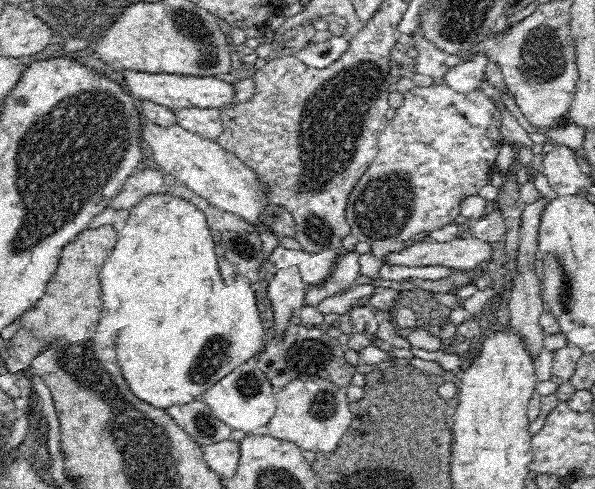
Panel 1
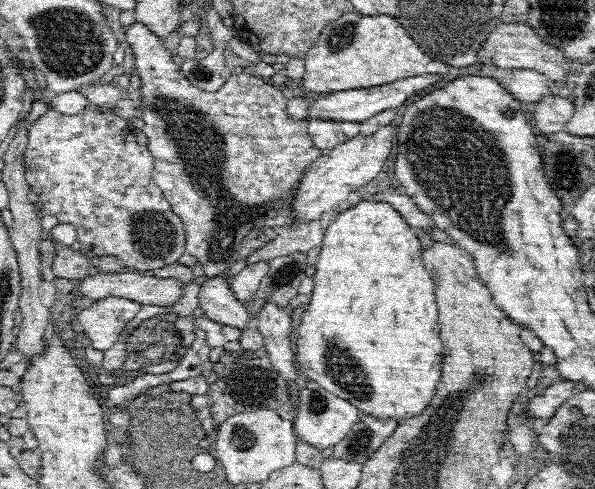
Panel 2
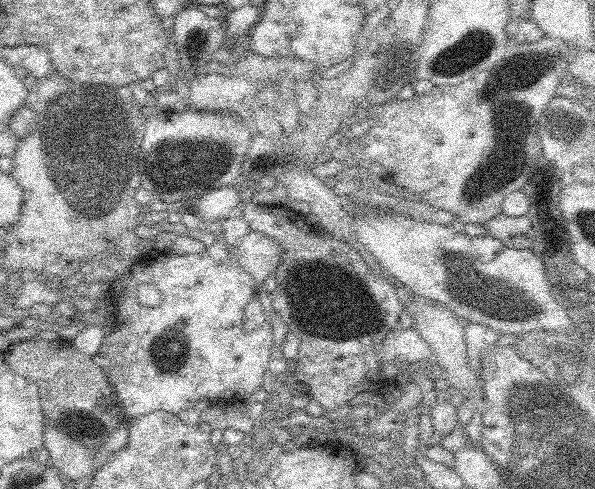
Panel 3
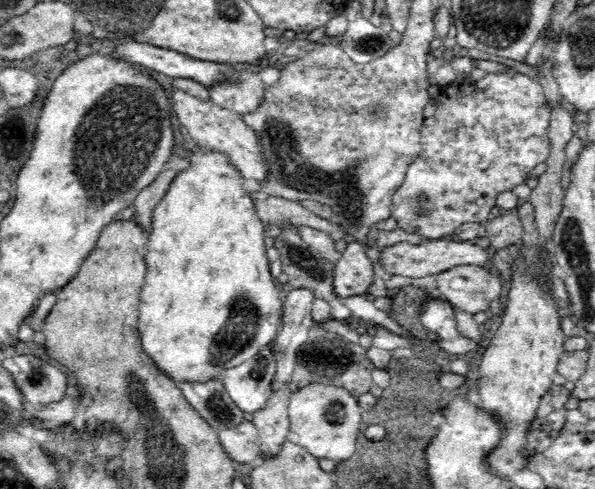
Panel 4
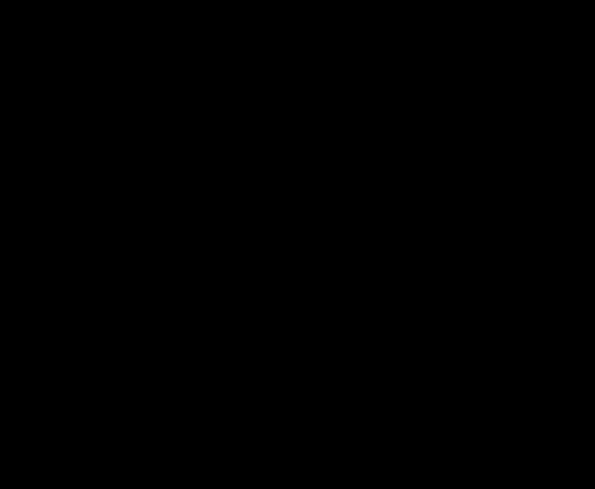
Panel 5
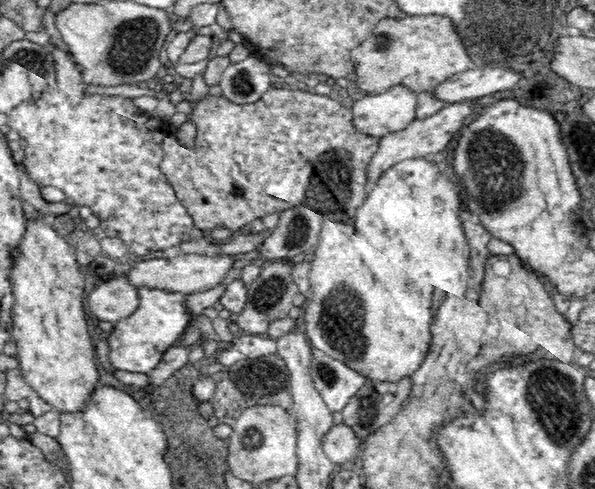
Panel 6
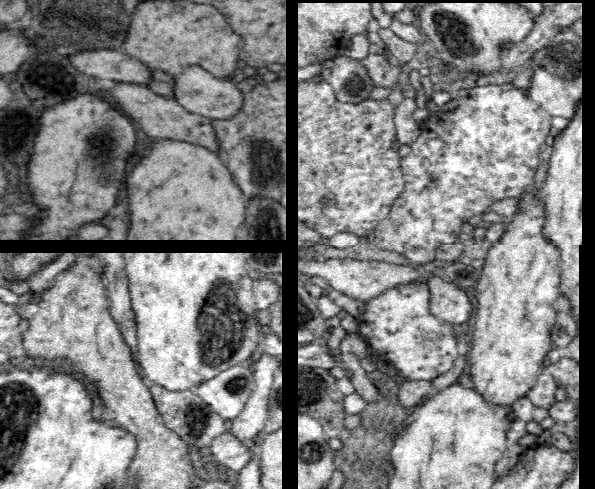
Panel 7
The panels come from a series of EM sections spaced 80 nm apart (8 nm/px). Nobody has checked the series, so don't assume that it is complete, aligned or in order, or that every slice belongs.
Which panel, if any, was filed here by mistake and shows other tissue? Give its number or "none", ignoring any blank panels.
3

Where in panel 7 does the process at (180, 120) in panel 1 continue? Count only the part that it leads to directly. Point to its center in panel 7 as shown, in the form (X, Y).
(196, 89)

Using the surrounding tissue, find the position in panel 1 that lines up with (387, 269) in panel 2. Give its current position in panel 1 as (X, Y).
(148, 254)

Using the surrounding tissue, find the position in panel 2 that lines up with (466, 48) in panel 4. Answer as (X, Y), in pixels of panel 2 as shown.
(107, 80)

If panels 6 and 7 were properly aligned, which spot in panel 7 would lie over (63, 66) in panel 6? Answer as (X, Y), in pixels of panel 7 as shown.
(532, 61)

